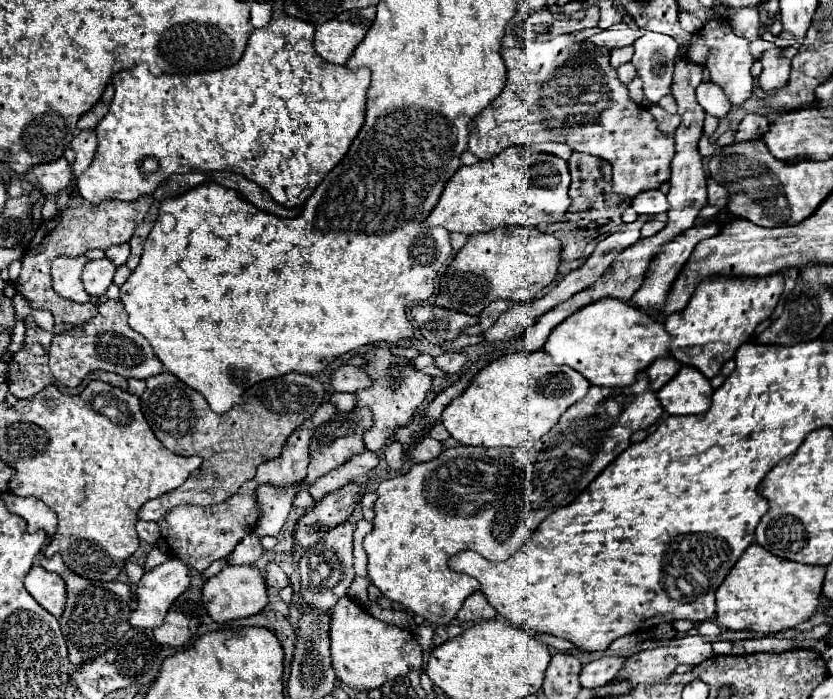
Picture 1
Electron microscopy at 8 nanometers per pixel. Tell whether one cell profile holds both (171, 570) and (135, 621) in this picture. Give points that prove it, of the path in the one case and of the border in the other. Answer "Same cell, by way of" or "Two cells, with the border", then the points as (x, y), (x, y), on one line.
Same cell, by way of (174, 575)

